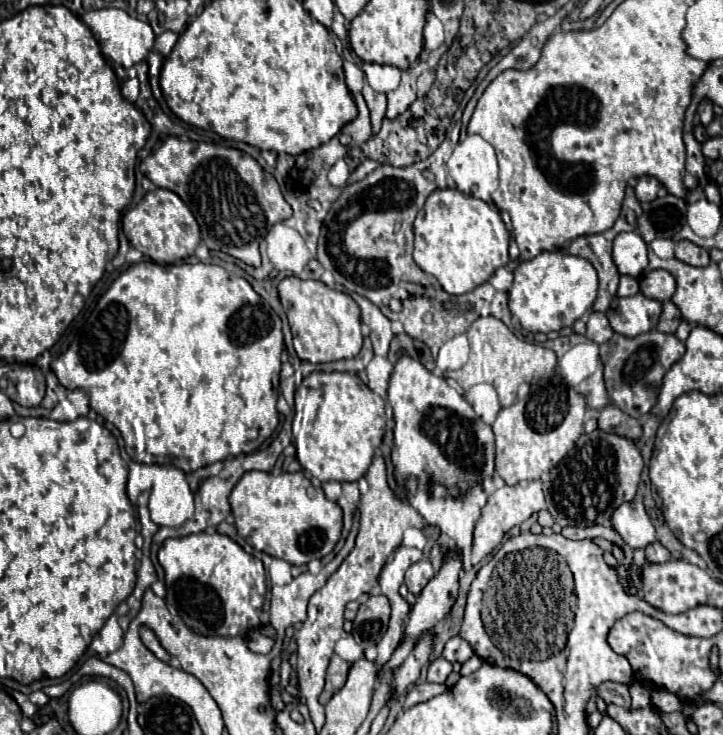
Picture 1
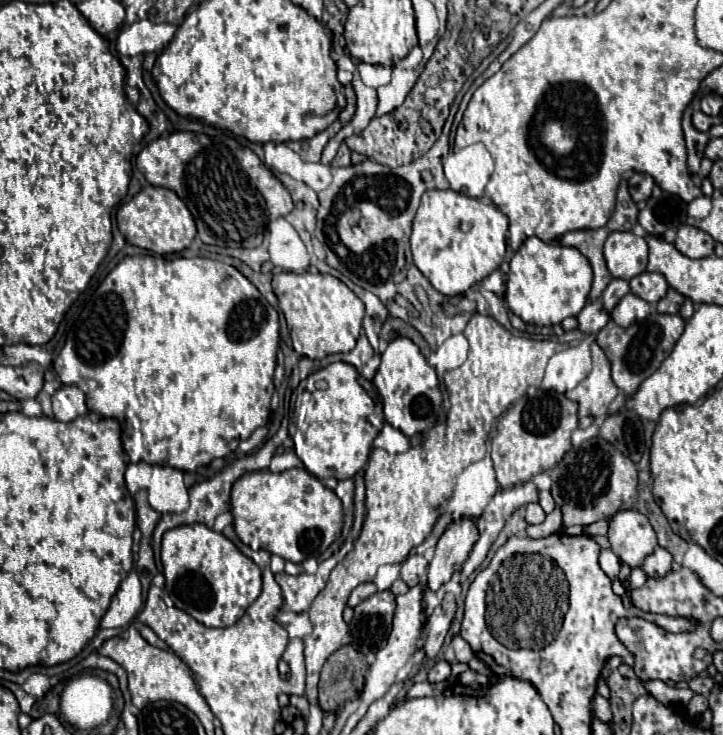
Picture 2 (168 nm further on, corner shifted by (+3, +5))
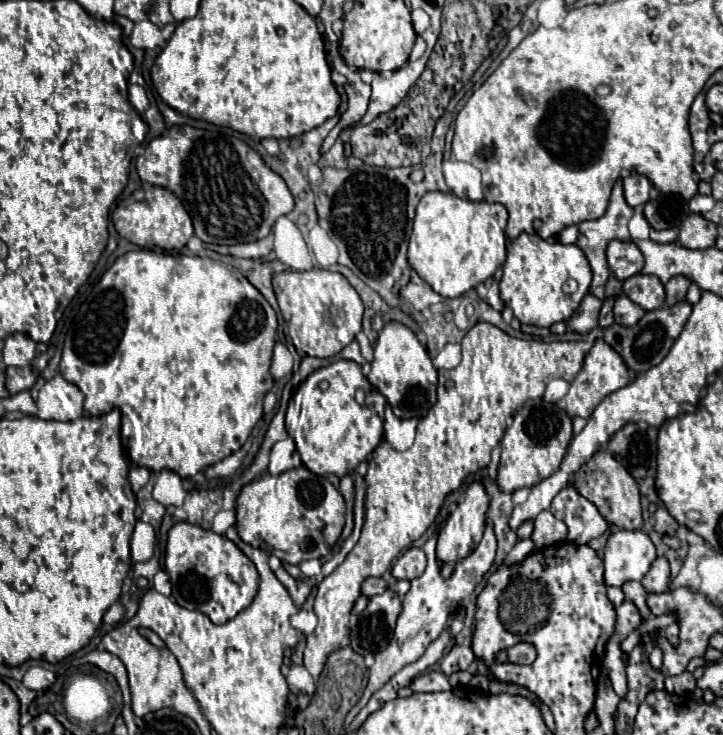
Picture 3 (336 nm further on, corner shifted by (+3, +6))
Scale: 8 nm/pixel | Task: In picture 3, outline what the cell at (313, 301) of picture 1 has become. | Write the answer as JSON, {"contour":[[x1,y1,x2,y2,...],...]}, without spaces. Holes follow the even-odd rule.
{"contour":[[322,268,308,272,288,270,276,274,272,284,289,336,301,357,330,358,346,348,362,330,362,300,342,274]]}

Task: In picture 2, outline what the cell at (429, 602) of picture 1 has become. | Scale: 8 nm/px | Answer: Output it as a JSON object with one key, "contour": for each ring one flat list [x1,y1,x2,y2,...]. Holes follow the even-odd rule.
{"contour":[[464,517,464,521,452,521,442,533,436,545,436,555,428,565,428,587,440,589,442,583,450,581,456,569,468,559,474,543,478,541,476,521]]}

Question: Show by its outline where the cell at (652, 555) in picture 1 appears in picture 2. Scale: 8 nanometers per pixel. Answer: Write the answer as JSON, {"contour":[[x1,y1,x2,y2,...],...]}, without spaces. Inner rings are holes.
{"contour":[[658,547,650,557,646,557,642,569,646,577,664,577,664,573,672,569,672,555,666,549]]}

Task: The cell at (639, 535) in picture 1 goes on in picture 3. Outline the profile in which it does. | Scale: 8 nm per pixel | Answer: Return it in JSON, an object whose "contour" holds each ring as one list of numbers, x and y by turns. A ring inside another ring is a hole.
{"contour":[[616,530,608,536,604,548,604,580,608,586,622,586,628,580,640,580,652,566,656,548,644,530]]}

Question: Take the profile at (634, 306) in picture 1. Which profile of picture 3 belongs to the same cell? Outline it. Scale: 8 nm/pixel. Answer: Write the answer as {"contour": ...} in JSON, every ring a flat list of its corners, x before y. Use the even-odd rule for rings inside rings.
{"contour":[[618,294,616,296,616,304,614,304,614,318,618,324,624,326,636,326,636,322,644,316,644,310,632,302,626,294]]}

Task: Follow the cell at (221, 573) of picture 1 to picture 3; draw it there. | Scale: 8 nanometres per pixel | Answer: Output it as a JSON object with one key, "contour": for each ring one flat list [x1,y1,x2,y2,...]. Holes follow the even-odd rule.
{"contour":[[178,522,170,528,164,570,170,576,174,602,182,608,206,614,214,624,232,620,240,610,252,604,258,592,258,572,252,560,226,536,188,522]]}

